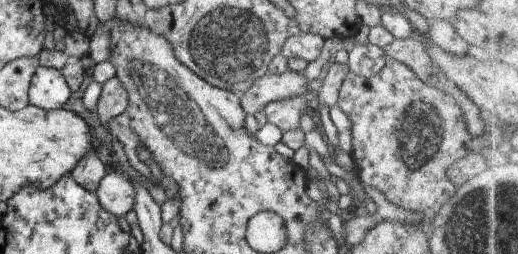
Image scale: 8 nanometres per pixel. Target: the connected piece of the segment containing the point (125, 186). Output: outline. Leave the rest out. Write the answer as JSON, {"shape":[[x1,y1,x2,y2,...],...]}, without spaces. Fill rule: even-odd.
{"shape":[[108,170,95,191,96,199,104,211,122,217,134,205,134,187,126,176]]}

